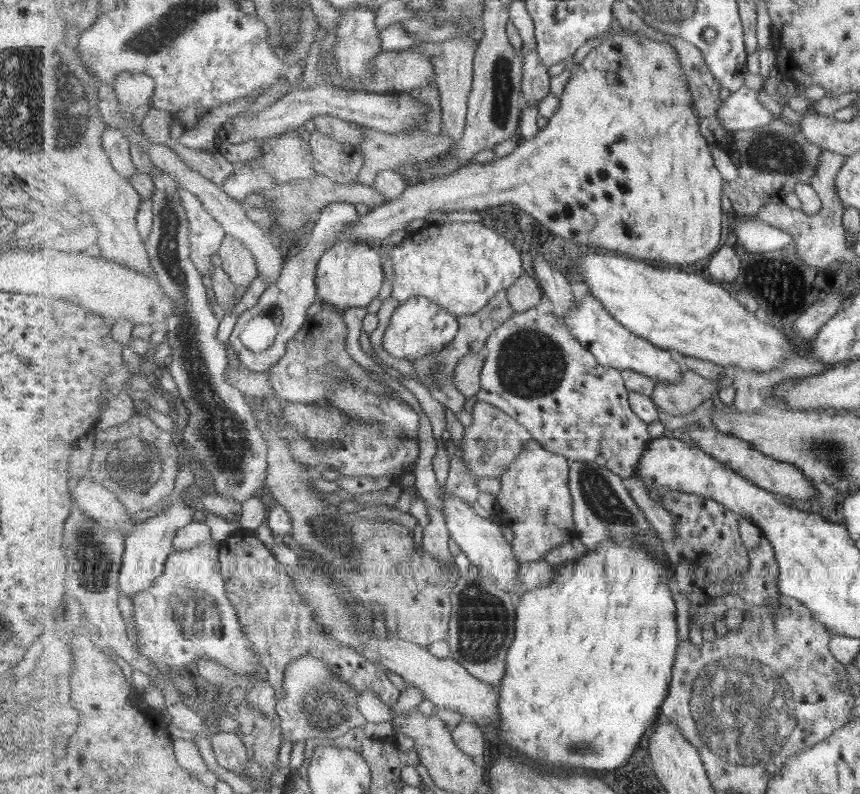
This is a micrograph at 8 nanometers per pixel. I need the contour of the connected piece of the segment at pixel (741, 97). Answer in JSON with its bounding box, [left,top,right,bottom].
[719,85,775,131]

